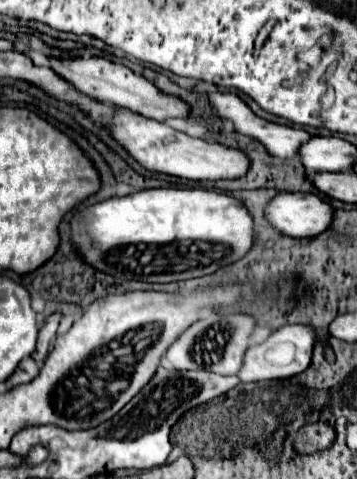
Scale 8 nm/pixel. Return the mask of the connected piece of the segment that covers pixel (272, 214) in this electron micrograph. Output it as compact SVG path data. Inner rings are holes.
M278 193L266 203L264 219L286 237L314 237L332 219L332 207L312 193Z

